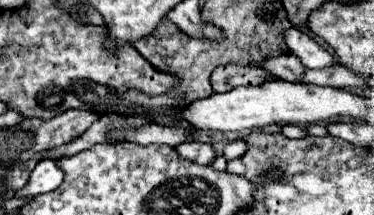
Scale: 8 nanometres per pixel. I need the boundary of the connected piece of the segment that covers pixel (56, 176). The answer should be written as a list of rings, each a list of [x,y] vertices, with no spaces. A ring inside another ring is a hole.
[[[42,160],[36,164],[28,186],[20,190],[18,196],[28,196],[28,194],[36,196],[42,192],[52,192],[62,184],[62,180],[64,180],[64,172],[56,166],[56,160]]]

